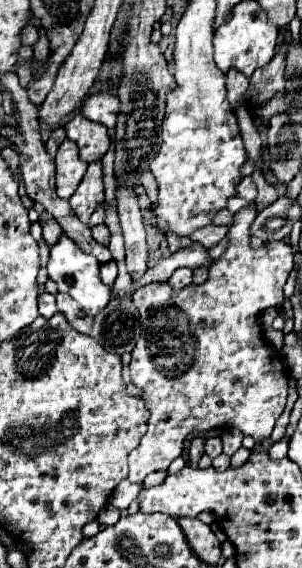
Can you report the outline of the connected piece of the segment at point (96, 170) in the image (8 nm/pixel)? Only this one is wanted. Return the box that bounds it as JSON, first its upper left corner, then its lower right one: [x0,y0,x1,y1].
[69,160,105,224]

